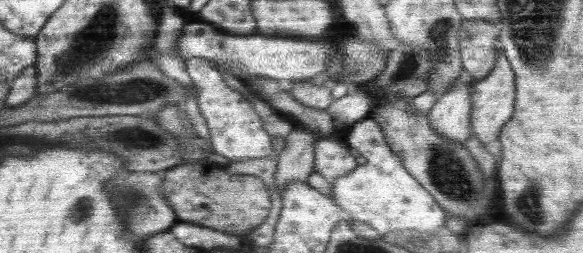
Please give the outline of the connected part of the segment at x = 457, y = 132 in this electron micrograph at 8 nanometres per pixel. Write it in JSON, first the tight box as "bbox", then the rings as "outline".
{"bbox":[427,73,472,144],"outline":[[[465,73],[445,92],[427,113],[429,126],[449,143],[465,144],[472,138],[470,130],[471,84]]]}

